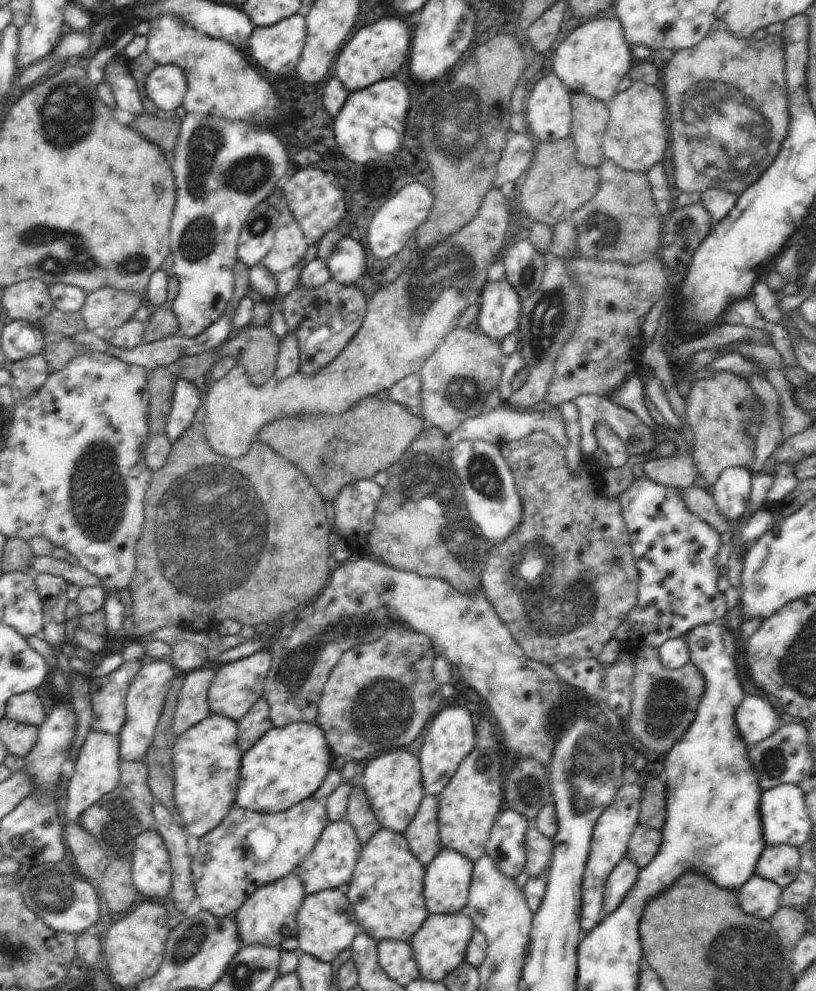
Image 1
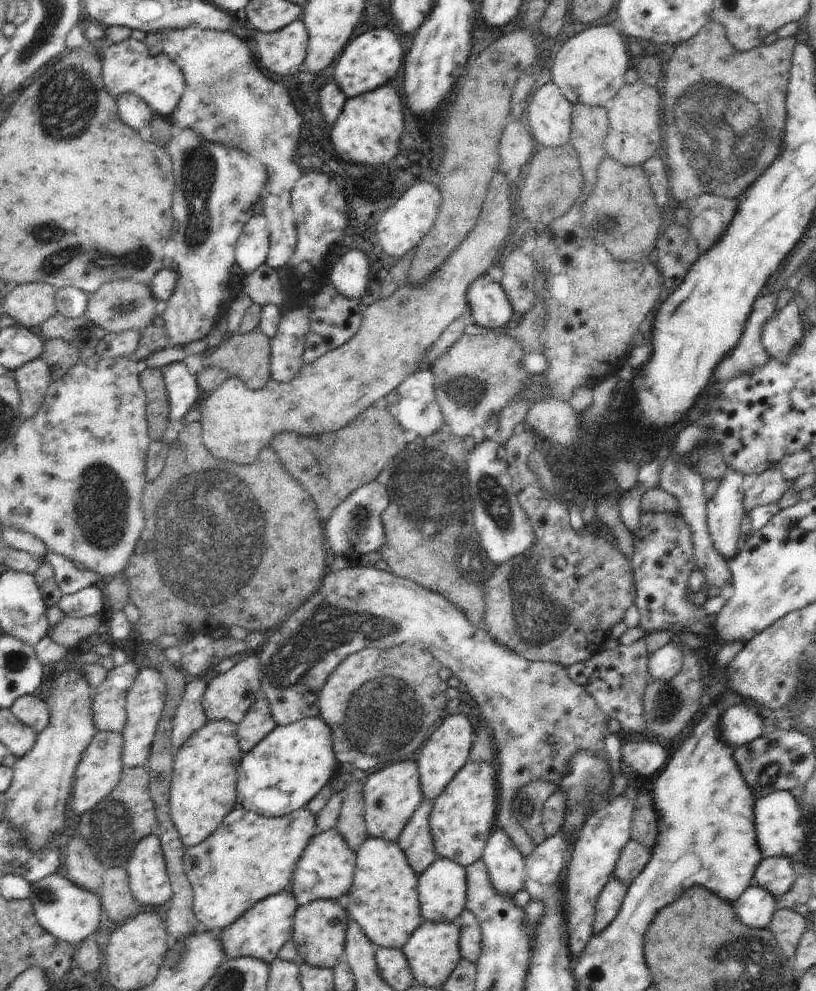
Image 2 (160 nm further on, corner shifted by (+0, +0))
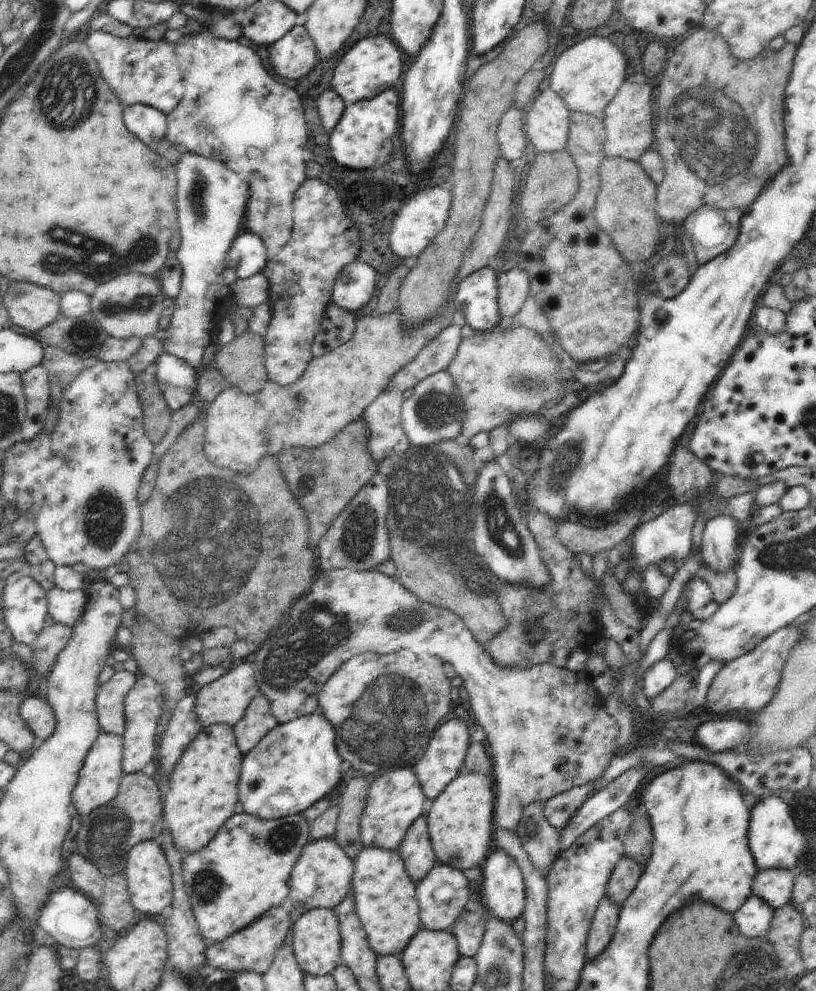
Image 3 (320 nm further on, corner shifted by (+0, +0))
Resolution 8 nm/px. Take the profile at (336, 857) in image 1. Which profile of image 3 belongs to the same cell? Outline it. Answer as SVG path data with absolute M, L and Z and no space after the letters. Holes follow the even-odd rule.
M333 838L308 842L298 857L289 880L287 904L295 918L314 909L334 910L352 890L353 872L353 860Z

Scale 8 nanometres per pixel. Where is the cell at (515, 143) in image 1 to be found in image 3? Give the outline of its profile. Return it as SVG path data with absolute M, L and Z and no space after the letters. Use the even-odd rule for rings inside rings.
M514 104L506 111L501 118L497 128L497 139L501 150L501 156L509 161L520 159L524 154L526 143L525 124L522 118L526 116L528 108L518 108Z

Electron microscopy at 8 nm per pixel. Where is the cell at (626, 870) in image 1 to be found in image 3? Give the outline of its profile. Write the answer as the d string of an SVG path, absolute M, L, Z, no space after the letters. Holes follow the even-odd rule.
M604 895L594 913L587 940L586 960L594 961L610 944L621 910Z

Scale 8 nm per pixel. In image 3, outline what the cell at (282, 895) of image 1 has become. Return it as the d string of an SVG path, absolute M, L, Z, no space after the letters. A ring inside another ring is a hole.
M287 903L279 907L272 907L244 930L233 934L222 942L208 943L205 950L205 962L208 969L222 969L231 973L246 971L263 975L270 968L276 953L282 948L286 934L293 926L292 912L293 910Z

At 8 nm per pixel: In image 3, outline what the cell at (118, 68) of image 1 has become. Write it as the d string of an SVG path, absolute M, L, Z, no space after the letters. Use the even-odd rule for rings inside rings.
M136 103L123 114L126 128L147 147L154 149L167 131L167 114L161 110Z

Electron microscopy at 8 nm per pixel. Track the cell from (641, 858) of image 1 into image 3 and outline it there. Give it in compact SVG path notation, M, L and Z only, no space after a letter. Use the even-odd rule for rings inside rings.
M622 857L612 871L606 896L621 910L643 873L643 868L628 857Z

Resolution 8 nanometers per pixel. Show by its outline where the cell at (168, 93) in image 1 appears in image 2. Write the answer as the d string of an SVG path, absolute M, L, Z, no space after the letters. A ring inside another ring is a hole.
M102 23L90 25L83 34L91 48L96 46L101 60L102 80L105 89L114 98L121 94L137 94L146 101L156 114L169 118L181 99L185 87L185 78L181 70L174 64L166 53L150 55L147 41L135 41L129 37L119 43L112 43L106 38L107 26Z

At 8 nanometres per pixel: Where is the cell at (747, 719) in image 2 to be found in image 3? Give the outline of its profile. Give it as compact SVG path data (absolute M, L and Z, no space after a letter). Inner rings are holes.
M724 718L702 723L694 733L699 747L713 753L730 751L748 734L750 724L741 719Z

